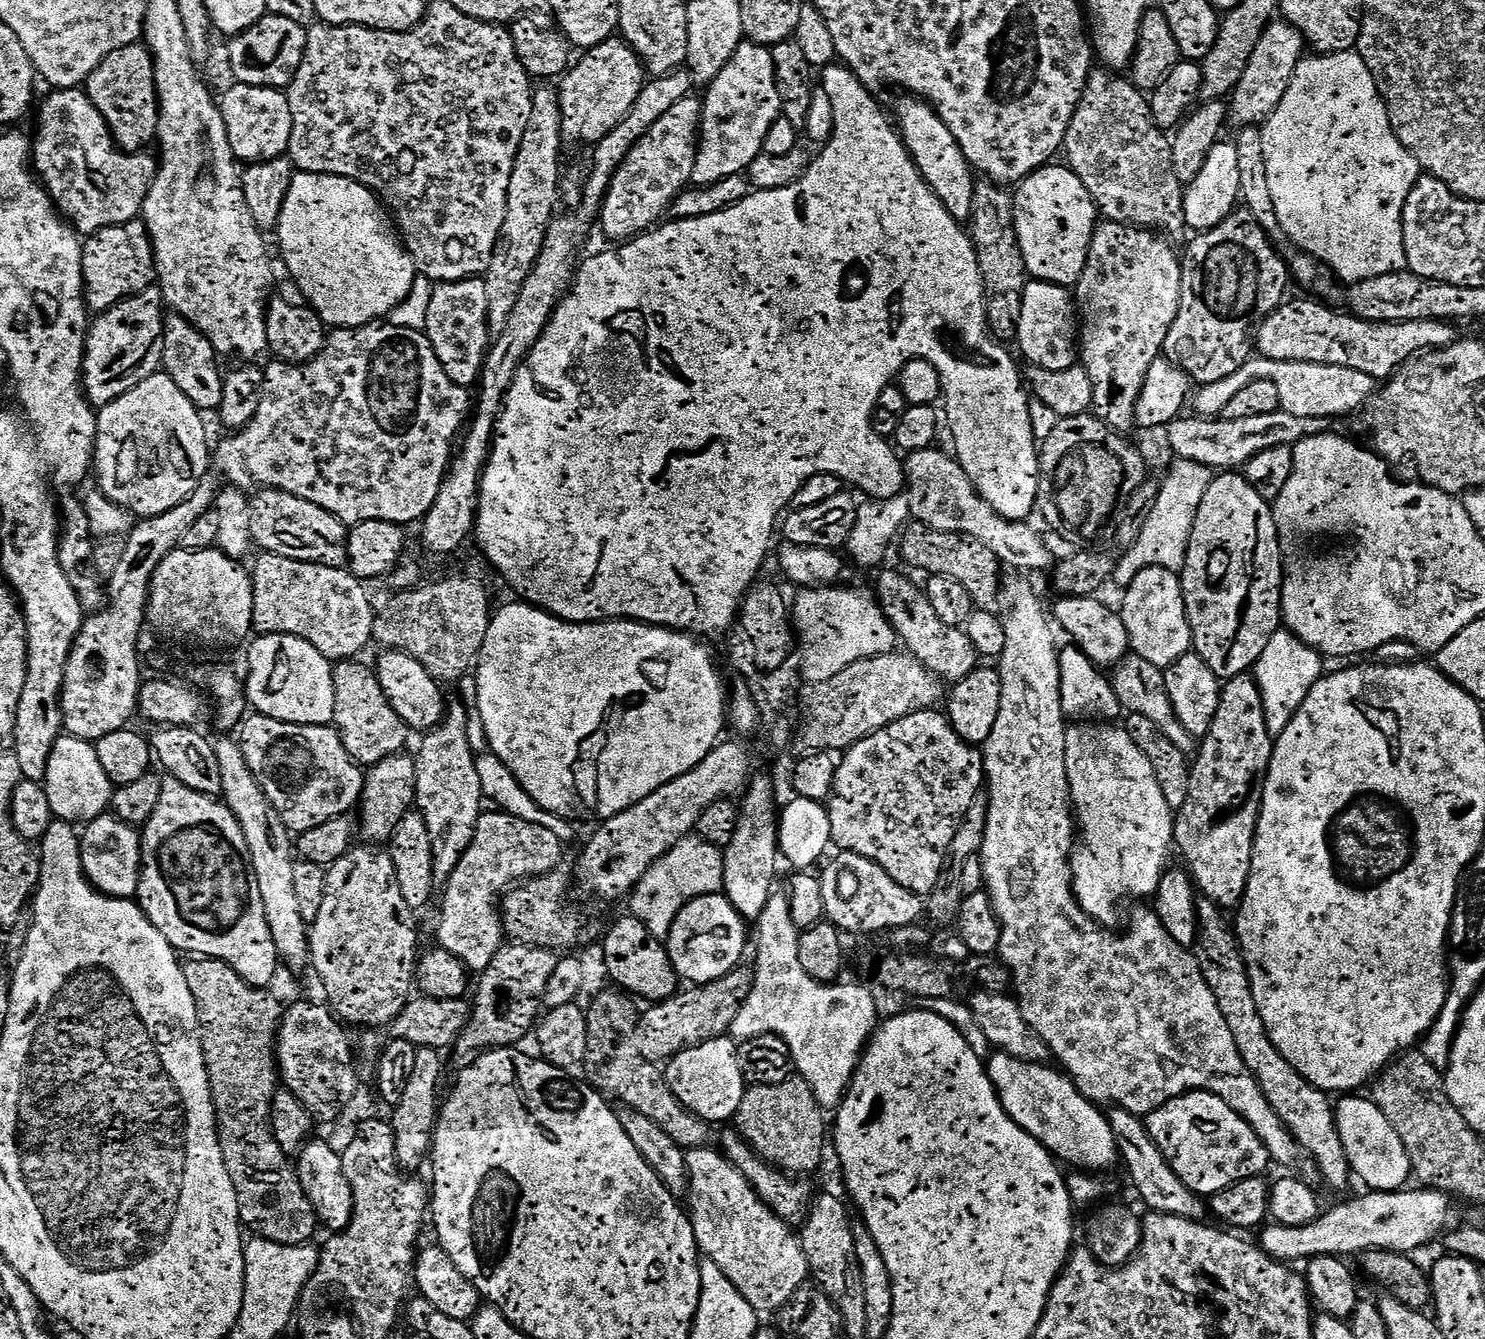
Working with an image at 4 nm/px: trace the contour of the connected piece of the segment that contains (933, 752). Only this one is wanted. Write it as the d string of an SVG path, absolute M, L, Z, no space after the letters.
M943 711L915 712L862 738L839 757L831 795L826 800L831 843L835 847L837 844L837 849L870 858L894 882L917 892L921 898L927 897L938 885L947 850L961 831L964 815L971 810L985 784L983 751L967 744L952 729Z

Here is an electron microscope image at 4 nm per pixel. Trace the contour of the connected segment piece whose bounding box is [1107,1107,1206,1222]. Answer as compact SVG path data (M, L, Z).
M1113 1107L1107 1113L1107 1117L1116 1139L1119 1159L1128 1167L1128 1176L1132 1179L1137 1194L1144 1199L1145 1209L1165 1212L1168 1216L1181 1216L1187 1220L1203 1221L1204 1212L1206 1216L1205 1201L1191 1192L1178 1178L1178 1174L1174 1174L1174 1170L1152 1140L1145 1121L1132 1112L1126 1111L1125 1108L1117 1107Z

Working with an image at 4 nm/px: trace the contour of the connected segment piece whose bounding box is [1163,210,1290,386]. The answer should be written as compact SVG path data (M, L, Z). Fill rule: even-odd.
M1247 210L1231 212L1218 227L1191 238L1188 249L1182 252L1180 273L1184 312L1188 312L1188 308L1192 308L1192 312L1196 312L1196 308L1224 308L1220 300L1228 300L1228 328L1224 328L1224 320L1176 316L1166 334L1163 355L1171 364L1177 364L1193 385L1201 386L1229 377L1253 355L1254 314L1257 312L1257 317L1263 318L1285 302L1289 295L1290 273L1285 259L1272 252L1273 241ZM1232 276L1264 276L1264 280L1256 280L1256 284L1268 284L1268 288L1264 288L1260 295L1244 292L1244 288L1240 288L1244 280L1232 280ZM1208 292L1228 292L1228 296L1208 296ZM1232 308L1244 308L1244 324L1240 324L1240 332L1236 332L1236 316L1232 316Z

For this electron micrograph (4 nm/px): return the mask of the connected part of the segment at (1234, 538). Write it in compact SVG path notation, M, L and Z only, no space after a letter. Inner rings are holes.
M1232 470L1225 471L1223 474L1217 475L1213 479L1212 485L1206 490L1206 494L1202 498L1202 506L1198 506L1198 514L1194 518L1192 532L1188 536L1188 553L1186 554L1184 567L1179 573L1179 578L1184 591L1184 605L1188 615L1188 625L1192 631L1192 647L1194 652L1200 656L1202 662L1221 681L1229 680L1235 676L1243 676L1249 670L1255 669L1262 650L1266 650L1266 642L1270 642L1272 635L1281 631L1282 628L1280 595L1284 589L1284 562L1280 546L1280 533L1276 531L1276 519L1272 517L1272 504L1263 500L1258 494L1258 490L1254 490L1254 486L1250 486L1250 482L1244 480L1243 475Z

